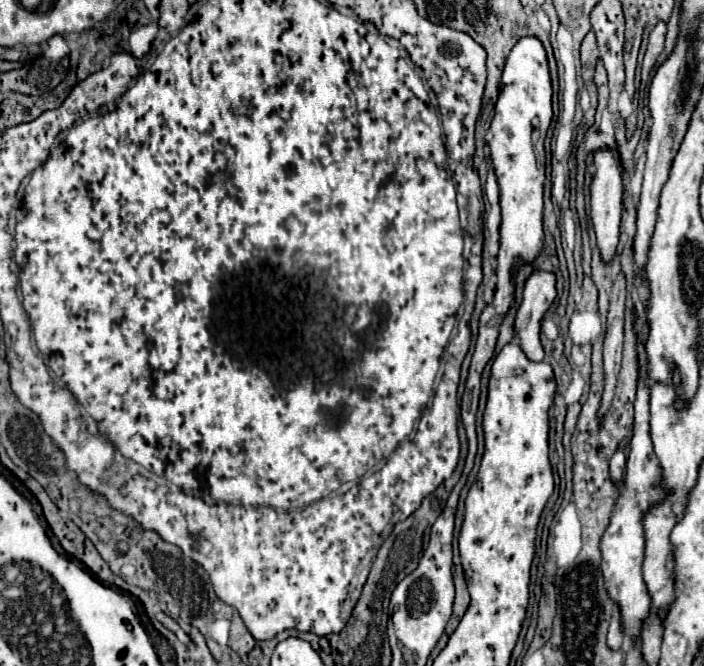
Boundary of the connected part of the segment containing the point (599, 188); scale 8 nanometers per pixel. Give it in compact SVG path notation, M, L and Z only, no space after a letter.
M600 150L594 154L594 166L596 174L590 184L590 194L592 194L592 224L596 230L598 246L600 246L600 256L604 262L612 262L614 254L618 250L618 238L620 238L620 216L622 216L622 196L624 196L624 182L622 182L622 170L614 160L612 150Z

